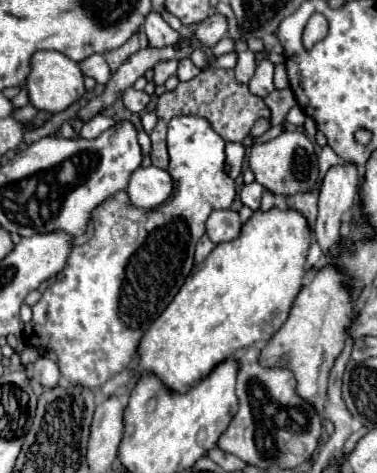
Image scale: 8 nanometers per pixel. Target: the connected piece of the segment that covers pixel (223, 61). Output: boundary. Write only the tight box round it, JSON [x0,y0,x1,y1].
[210,52,237,69]

